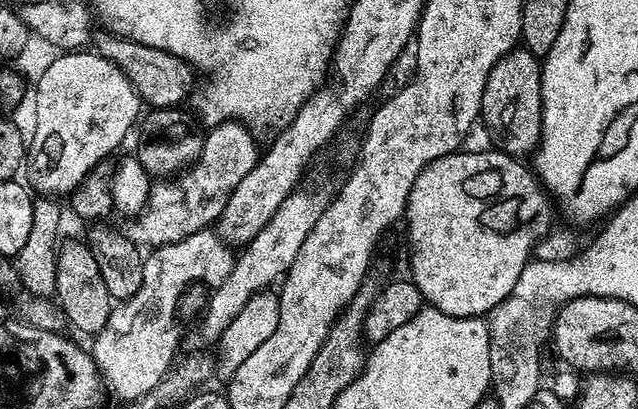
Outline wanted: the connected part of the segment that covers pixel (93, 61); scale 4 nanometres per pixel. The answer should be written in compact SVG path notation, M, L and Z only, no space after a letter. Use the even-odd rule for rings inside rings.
M67 51L57 56L39 77L35 89L35 127L27 145L26 180L30 188L41 195L74 192L85 174L104 162L133 125L138 124L143 108L139 93L128 77L103 56L94 51Z

